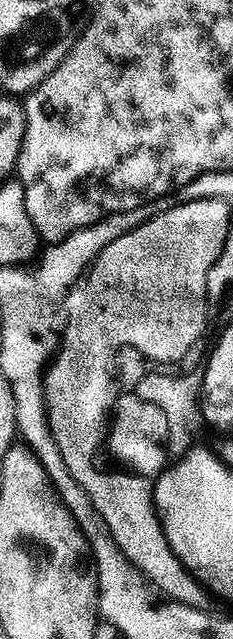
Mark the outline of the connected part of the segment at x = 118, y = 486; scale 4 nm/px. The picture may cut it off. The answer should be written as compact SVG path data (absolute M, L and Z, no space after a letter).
M206 198L171 205L164 213L132 228L132 232L116 236L112 244L108 244L94 257L94 263L85 271L81 281L69 287L71 299L82 299L71 308L66 318L66 327L61 327L60 341L44 371L42 395L46 401L46 419L56 440L56 448L60 448L60 456L64 456L68 472L72 472L72 480L84 488L88 500L92 500L96 512L102 517L102 523L106 525L106 531L110 533L110 539L120 548L120 552L124 552L124 556L144 575L151 587L165 595L169 601L209 611L212 601L210 591L178 559L176 552L172 552L167 543L162 542L162 534L158 534L158 525L162 521L158 519L158 512L150 510L150 494L154 490L152 482L142 482L142 475L133 478L129 472L113 470L111 474L97 474L90 466L90 454L94 454L94 446L102 442L100 420L106 422L106 410L110 410L110 406L120 407L124 404L116 400L113 383L104 373L108 364L108 360L104 360L104 352L109 352L110 346L126 346L126 342L130 342L130 346L138 346L138 350L146 350L146 354L154 354L154 358L173 359L182 354L188 340L194 339L195 332L200 329L202 277L206 266L210 266L210 258L214 258L214 254L206 254L206 206Z

